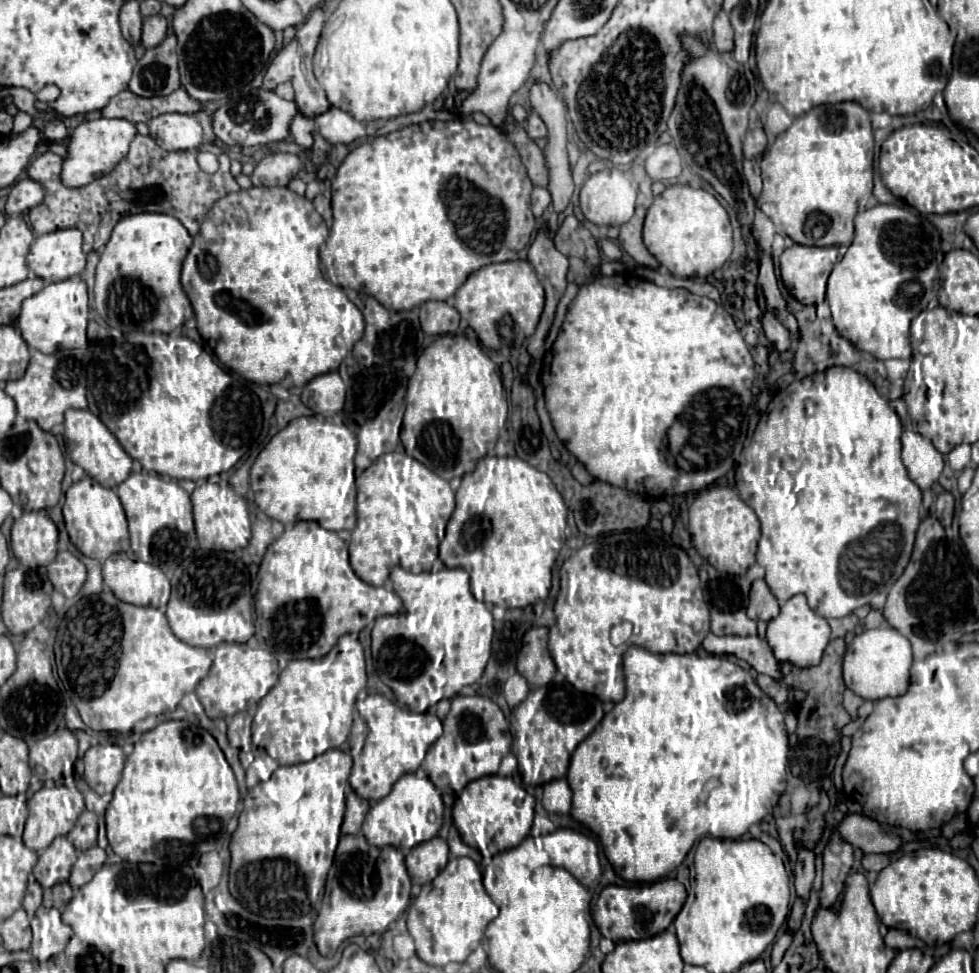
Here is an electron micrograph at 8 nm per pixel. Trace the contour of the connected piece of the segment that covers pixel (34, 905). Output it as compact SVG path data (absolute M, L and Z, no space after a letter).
M31 876L29 880L29 886L27 886L27 894L25 894L25 900L23 900L23 908L25 912L29 914L29 918L35 914L35 910L41 906L41 900L43 900L43 888L39 886L39 882Z

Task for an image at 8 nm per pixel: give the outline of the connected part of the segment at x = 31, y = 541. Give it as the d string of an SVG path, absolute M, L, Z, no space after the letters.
M45 510L25 512L13 522L11 548L21 566L47 566L57 554L57 526Z

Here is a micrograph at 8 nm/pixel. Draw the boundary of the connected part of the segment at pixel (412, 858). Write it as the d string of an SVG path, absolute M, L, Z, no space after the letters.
M439 836L431 838L431 840L423 842L423 844L417 844L405 856L409 876L417 884L431 882L445 868L447 860L449 860L449 846Z

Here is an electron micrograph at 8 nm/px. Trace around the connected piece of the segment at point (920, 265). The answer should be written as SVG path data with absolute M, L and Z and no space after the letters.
M877 204L859 212L855 216L855 240L843 260L833 266L827 282L827 302L837 332L879 360L911 358L909 324L935 300L933 285L938 278L937 254L941 252L939 236L931 224L933 232L927 232L925 240L919 234L921 224L923 216L902 205Z

